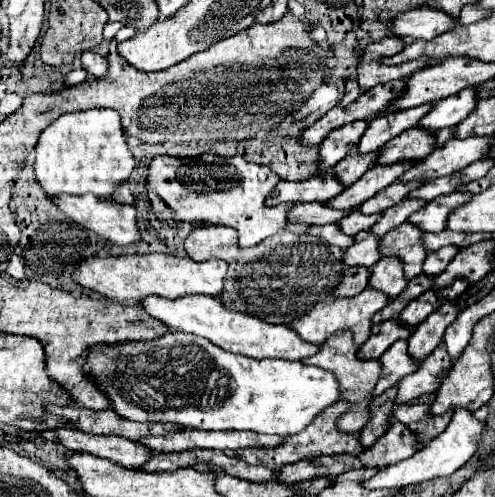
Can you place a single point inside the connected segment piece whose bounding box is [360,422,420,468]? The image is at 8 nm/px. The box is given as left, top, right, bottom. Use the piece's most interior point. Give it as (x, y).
(397, 444)

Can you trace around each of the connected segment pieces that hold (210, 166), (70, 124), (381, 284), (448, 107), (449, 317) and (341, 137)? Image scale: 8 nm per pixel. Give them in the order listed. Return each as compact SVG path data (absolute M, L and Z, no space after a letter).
M202 154L200 158L172 158L172 156L156 156L150 164L148 174L148 198L156 210L160 220L184 220L184 222L200 222L200 224L224 224L234 226L238 230L238 244L242 248L256 246L264 238L282 232L288 226L288 212L294 208L292 202L266 206L268 194L280 178L262 164L238 164L236 158L220 158L216 154Z
M94 108L94 110L84 110L84 112L72 112L72 114L62 114L58 120L54 120L38 138L36 144L36 162L34 162L34 172L38 184L44 188L48 196L58 196L58 194L86 194L92 192L98 198L110 198L116 188L122 186L130 178L134 170L134 158L128 150L120 116L116 110L106 110L106 108Z
M382 258L370 268L370 288L382 290L396 298L408 284L400 258Z
M464 88L454 96L438 100L432 110L418 122L418 126L432 132L456 126L458 122L462 122L462 118L466 118L466 114L470 114L470 110L474 110L474 106L478 106L478 88Z
M456 302L442 304L434 314L430 314L424 322L420 322L412 336L408 338L408 352L416 360L424 360L428 354L434 352L434 348L444 338L446 328L456 320L460 314L460 306Z
M352 122L348 126L342 126L334 130L320 146L320 164L322 168L332 168L336 166L342 158L354 152L354 146L358 146L358 138L366 132L368 122Z

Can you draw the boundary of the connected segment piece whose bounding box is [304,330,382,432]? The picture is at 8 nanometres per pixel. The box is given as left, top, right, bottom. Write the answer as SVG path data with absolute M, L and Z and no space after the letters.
M340 330L322 344L318 354L314 354L312 358L306 358L304 362L312 364L312 366L320 366L324 370L332 370L336 374L336 378L340 382L342 398L352 402L352 408L340 416L338 428L346 430L346 432L360 432L362 426L366 426L366 418L370 418L370 402L374 398L374 386L382 372L380 360L366 360L366 362L358 360L358 346L354 346L350 330Z

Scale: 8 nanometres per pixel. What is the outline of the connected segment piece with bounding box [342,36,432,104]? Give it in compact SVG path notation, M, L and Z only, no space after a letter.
M386 36L380 42L368 44L366 50L364 50L362 60L358 64L358 78L346 82L346 94L342 98L342 104L348 104L354 98L358 98L362 90L370 90L372 86L382 84L382 82L408 78L410 74L414 74L418 70L424 70L426 66L432 64L432 62L426 62L426 58L410 60L410 62L404 62L404 64L398 64L398 66L386 66L386 64L382 64L382 58L394 56L402 48L404 48L402 38L394 38L394 36Z

